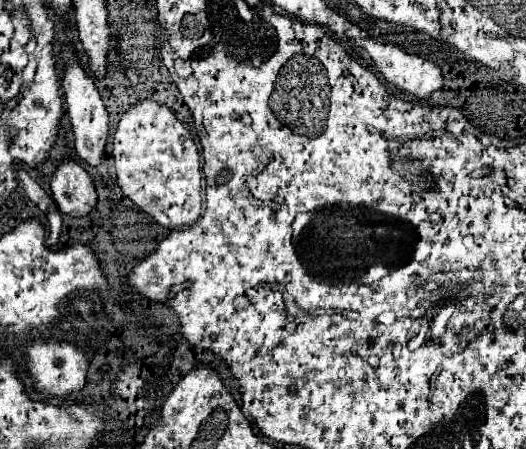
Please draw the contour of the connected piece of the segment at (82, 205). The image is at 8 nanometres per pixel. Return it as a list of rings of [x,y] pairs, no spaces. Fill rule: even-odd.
[[[62,161],[50,185],[54,201],[64,215],[86,217],[96,209],[94,183],[78,161]]]

